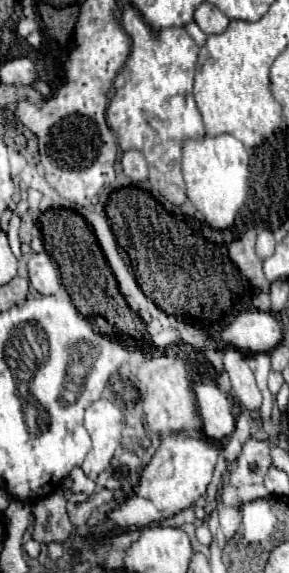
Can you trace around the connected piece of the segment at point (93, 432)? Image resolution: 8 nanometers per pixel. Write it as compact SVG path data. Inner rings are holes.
M102 398L102 400L96 400L86 410L84 426L92 438L92 448L82 464L82 470L90 480L96 480L98 474L106 470L106 466L110 464L110 458L120 446L124 414L114 402Z

